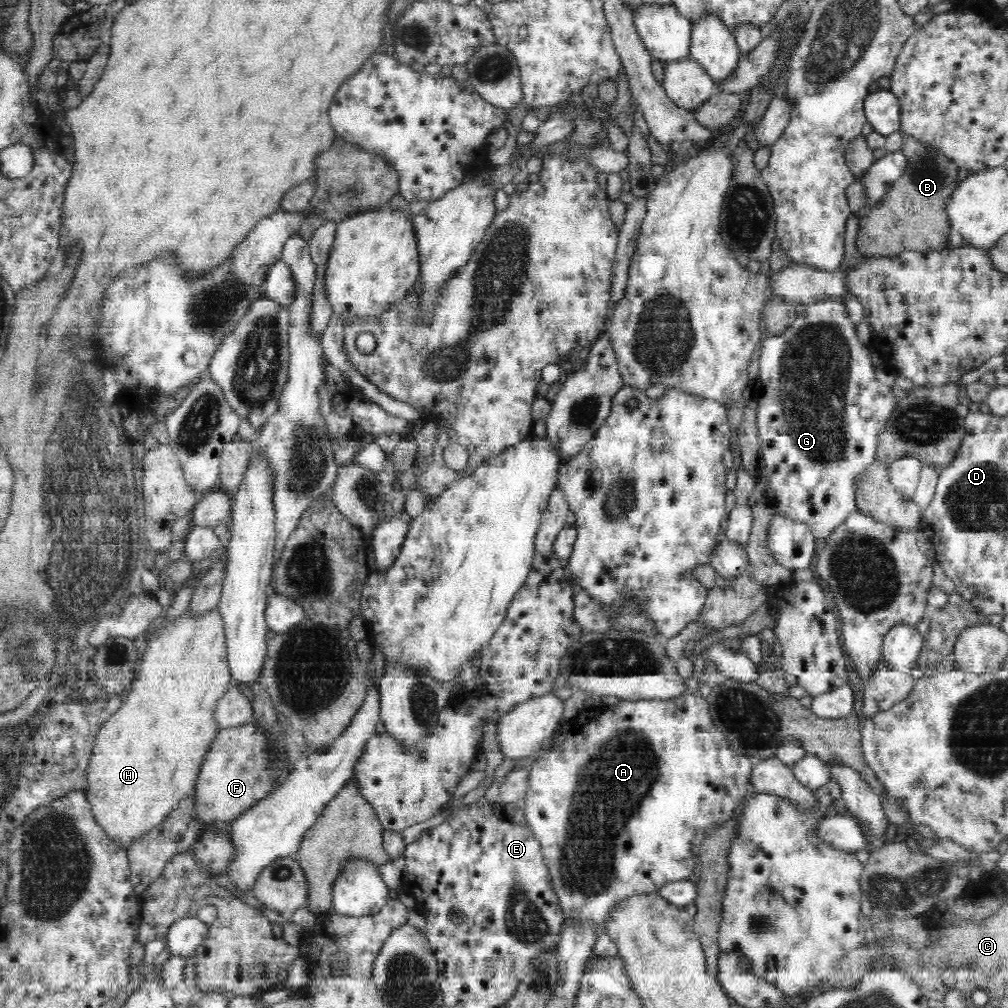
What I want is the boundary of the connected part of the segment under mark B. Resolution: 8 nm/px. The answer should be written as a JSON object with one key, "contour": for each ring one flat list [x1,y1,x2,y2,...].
{"contour":[[905,130,899,131,902,137,900,152,906,157,907,163,902,176,890,187,889,194,879,204,879,207,867,214,861,220,861,235,857,238,858,252,874,253,876,255,896,255,901,251,942,251,948,247,951,222,947,213,947,204,954,190,959,185,958,171,961,166,945,155,936,144,914,138]]}

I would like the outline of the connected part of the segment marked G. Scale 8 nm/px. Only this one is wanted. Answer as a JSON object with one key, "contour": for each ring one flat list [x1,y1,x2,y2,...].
{"contour":[[830,298,808,304,804,316,796,318,795,322,788,326,782,334,765,334,760,348,759,369,760,377,755,382,757,425,761,440,761,466,765,466,765,472,769,474,767,480,769,480,770,487,765,499,773,508,781,510,786,516,805,523,815,537,824,538,832,532,832,529,837,528,838,524,849,518,848,514,856,508,856,503,854,503,856,476,868,464,872,464,874,458,877,458,878,436,896,406,897,397,892,394,890,388,878,382,869,351,865,344,858,340,856,327,851,322,842,299]]}

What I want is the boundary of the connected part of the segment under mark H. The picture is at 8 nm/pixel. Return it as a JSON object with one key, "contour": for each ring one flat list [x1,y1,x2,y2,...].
{"contour":[[217,610,204,616,192,617,191,619,186,617,186,615,181,616,174,624,167,626,155,639,149,642,145,653,142,654,138,661,134,679,123,695,123,703,110,718,101,724,91,749,90,763,86,766,86,802,88,807,90,807,90,813,92,813,94,821,98,822,98,827,102,828,102,831,106,833,106,839,110,839,110,843,116,845,119,850,123,850,123,852,128,854,132,850,134,843,148,836,158,824,168,818,168,815,178,806,178,803,194,792,205,757,208,756,208,752,210,752,213,741,218,734,212,714,214,706,216,706,218,698,222,696,224,688,232,681,226,646,224,623]]}

